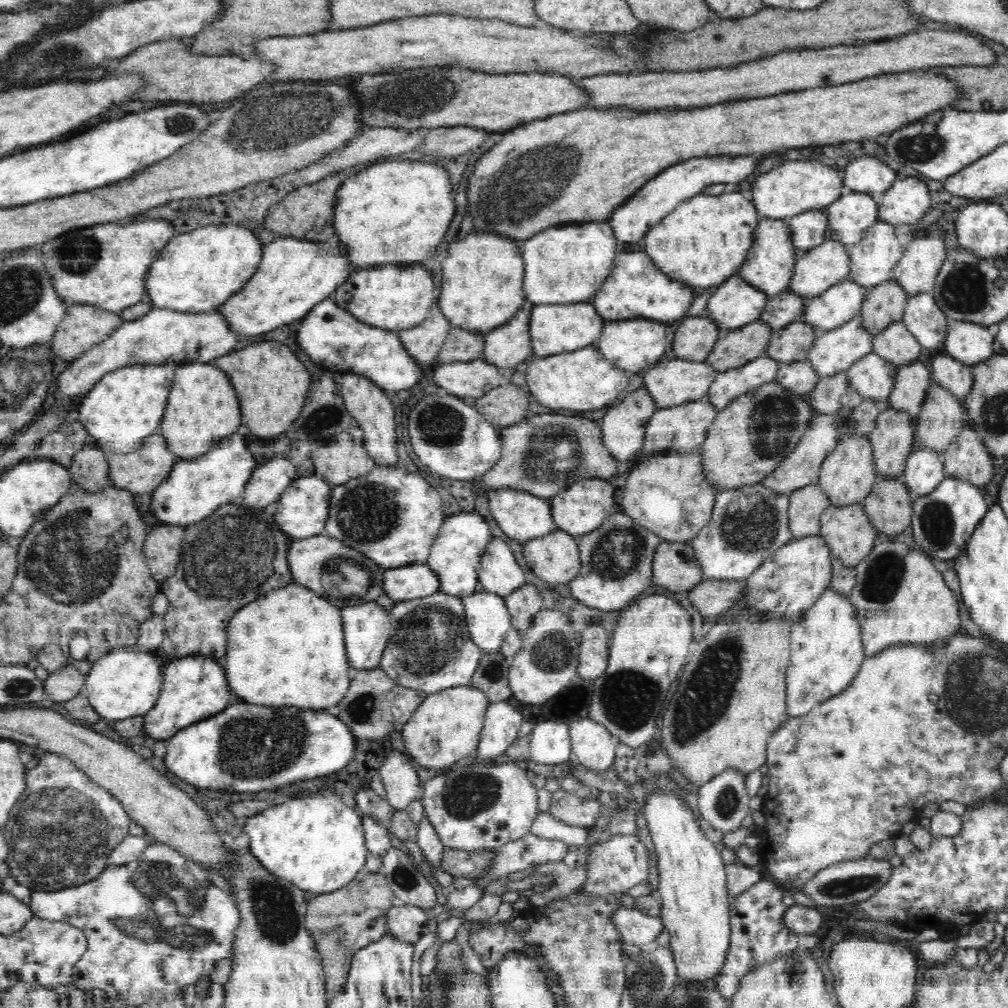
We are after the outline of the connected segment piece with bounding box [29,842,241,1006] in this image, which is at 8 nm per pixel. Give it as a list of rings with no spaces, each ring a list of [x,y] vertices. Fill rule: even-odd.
[[[158,842],[149,844],[133,861],[123,866],[111,866],[90,882],[58,891],[32,891],[30,898],[29,906],[34,917],[64,921],[84,931],[87,949],[74,964],[73,984],[83,991],[104,990],[107,1004],[121,1001],[138,1006],[150,1001],[183,1000],[184,986],[195,984],[199,976],[209,975],[219,960],[228,959],[233,954],[234,931],[241,921],[237,902],[228,892],[214,886],[202,864]]]

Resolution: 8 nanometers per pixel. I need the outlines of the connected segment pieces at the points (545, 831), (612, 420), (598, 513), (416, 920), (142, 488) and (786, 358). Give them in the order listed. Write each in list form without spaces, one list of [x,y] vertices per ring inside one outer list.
[[[540,812],[530,828],[530,833],[540,838],[561,840],[567,845],[575,844],[578,847],[586,844],[589,832],[588,827],[572,826],[555,820],[548,812]]]
[[[642,386],[638,390],[623,395],[617,403],[604,411],[606,414],[603,416],[603,422],[600,423],[602,440],[614,459],[624,462],[624,460],[630,460],[632,456],[637,457],[636,454],[642,450],[644,444],[646,425],[657,409],[656,401]]]
[[[602,480],[576,481],[548,499],[555,528],[576,538],[596,530],[617,508],[613,500],[614,488]]]
[[[396,903],[387,912],[387,932],[404,943],[416,943],[430,930],[426,928],[427,911]]]
[[[159,432],[150,435],[136,451],[126,454],[108,453],[106,458],[109,466],[109,484],[126,489],[132,494],[152,493],[154,488],[167,478],[178,460],[177,456],[170,452],[166,439]]]
[[[794,322],[771,334],[765,354],[778,364],[806,360],[818,333],[806,322]]]

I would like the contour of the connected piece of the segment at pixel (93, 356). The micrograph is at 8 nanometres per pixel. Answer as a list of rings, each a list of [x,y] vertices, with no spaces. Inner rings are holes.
[[[153,307],[141,318],[124,321],[106,340],[94,344],[78,359],[72,360],[56,378],[55,404],[77,406],[104,375],[117,368],[132,365],[182,366],[192,362],[210,362],[232,352],[242,340],[228,328],[227,321],[217,309],[190,314],[172,309]]]

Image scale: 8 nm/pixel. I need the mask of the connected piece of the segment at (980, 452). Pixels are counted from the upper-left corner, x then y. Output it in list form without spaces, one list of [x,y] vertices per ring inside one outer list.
[[[966,418],[962,432],[946,446],[942,459],[946,476],[962,479],[980,488],[994,476],[992,455]]]

